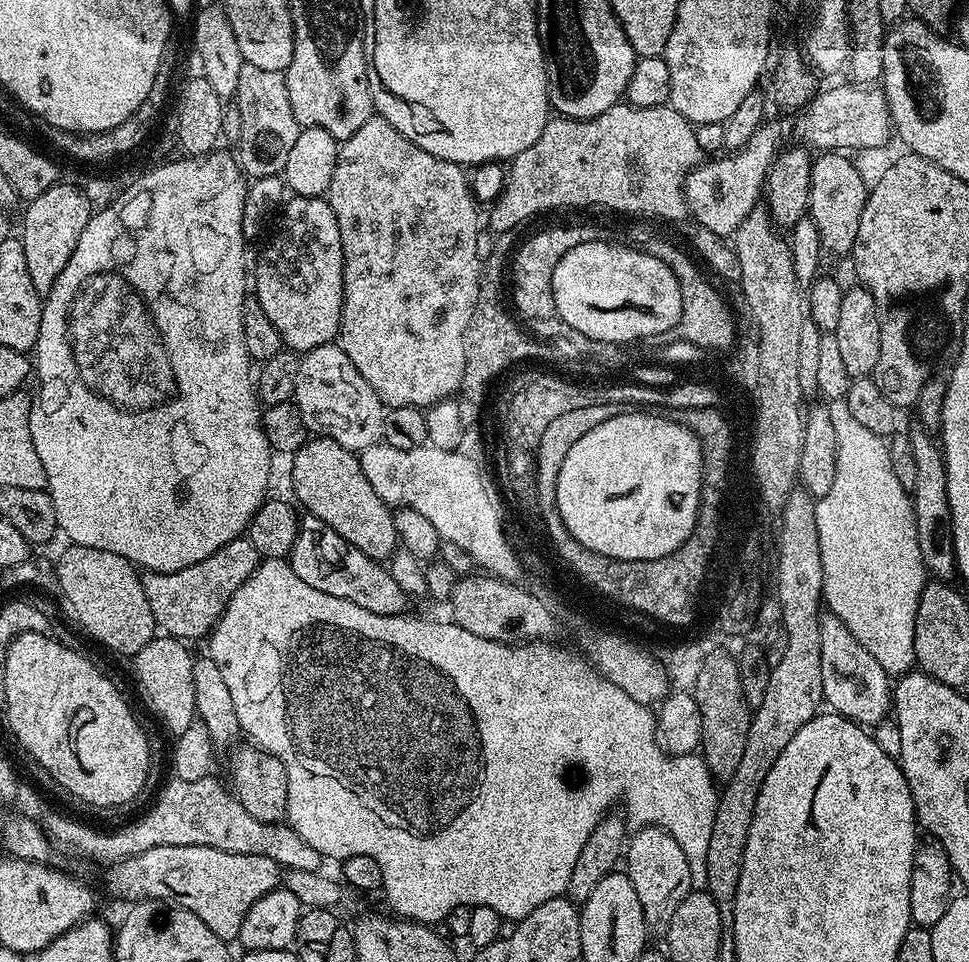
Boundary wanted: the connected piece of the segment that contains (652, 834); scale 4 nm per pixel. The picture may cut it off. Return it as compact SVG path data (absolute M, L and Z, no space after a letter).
M644 826L636 831L640 832L633 836L631 833L626 844L626 874L638 893L638 902L642 902L642 918L649 933L653 937L663 937L670 926L670 918L674 918L674 910L678 910L682 898L693 891L690 862L686 862L682 846L678 846L678 842L666 829Z

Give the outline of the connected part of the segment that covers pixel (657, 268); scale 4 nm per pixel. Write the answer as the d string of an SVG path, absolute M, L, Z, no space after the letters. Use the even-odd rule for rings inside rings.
M594 241L582 242L582 246L567 252L554 266L556 316L588 338L623 346L675 329L682 314L678 278L666 262L632 247Z

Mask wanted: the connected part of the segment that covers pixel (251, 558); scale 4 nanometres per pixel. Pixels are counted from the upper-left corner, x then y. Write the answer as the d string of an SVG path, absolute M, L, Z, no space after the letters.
M241 538L226 542L222 550L214 550L210 558L202 558L202 562L186 566L186 570L166 573L145 571L142 579L146 602L150 602L150 610L154 610L157 629L177 640L203 641L223 616L228 599L256 571L261 559L260 551L249 540Z

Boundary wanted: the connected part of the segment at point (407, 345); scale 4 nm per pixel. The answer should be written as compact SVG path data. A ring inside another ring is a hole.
M373 114L369 120L362 122L362 127L359 130L354 130L354 134L350 134L350 138L346 138L338 150L338 162L334 166L334 178L330 178L330 186L326 193L326 199L334 210L334 218L338 222L338 234L342 242L342 258L344 259L344 305L342 306L342 314L340 315L340 334L338 343L342 351L346 354L346 358L350 358L350 362L354 362L354 366L358 370L358 374L362 374L362 378L366 378L366 382L370 382L370 386L374 390L374 394L378 394L380 401L389 409L393 408L418 408L427 410L433 404L437 404L439 400L447 400L455 397L460 390L460 383L462 382L462 374L466 366L466 354L464 353L464 335L468 329L468 323L472 321L472 315L476 312L476 306L480 303L480 265L481 261L478 258L478 246L476 239L478 234L482 231L482 216L476 213L478 208L478 201L472 195L472 190L469 188L469 177L466 175L465 169L461 165L438 158L434 154L430 154L426 150L422 150L422 146L418 146L414 142L410 142L410 138L406 138L406 134L402 134L397 128L386 119L386 117L379 114Z

